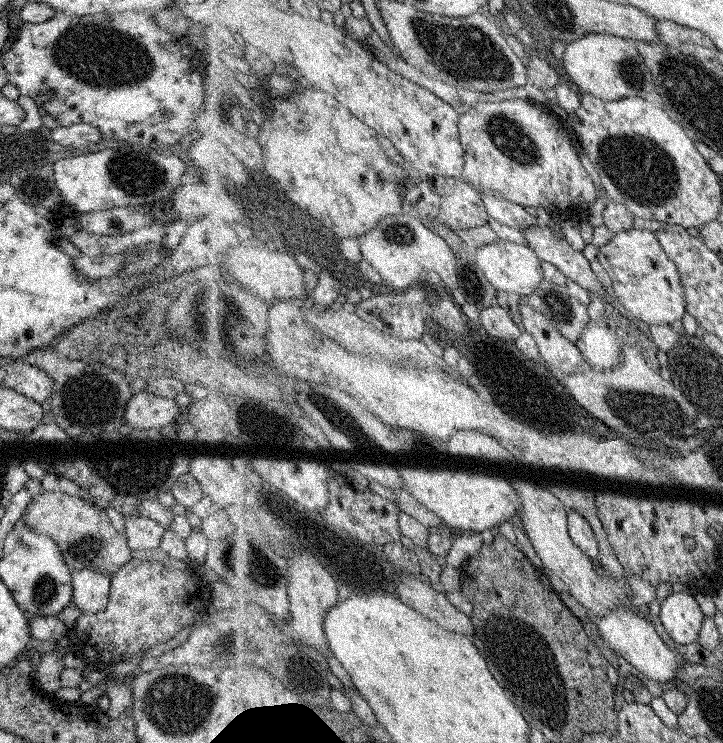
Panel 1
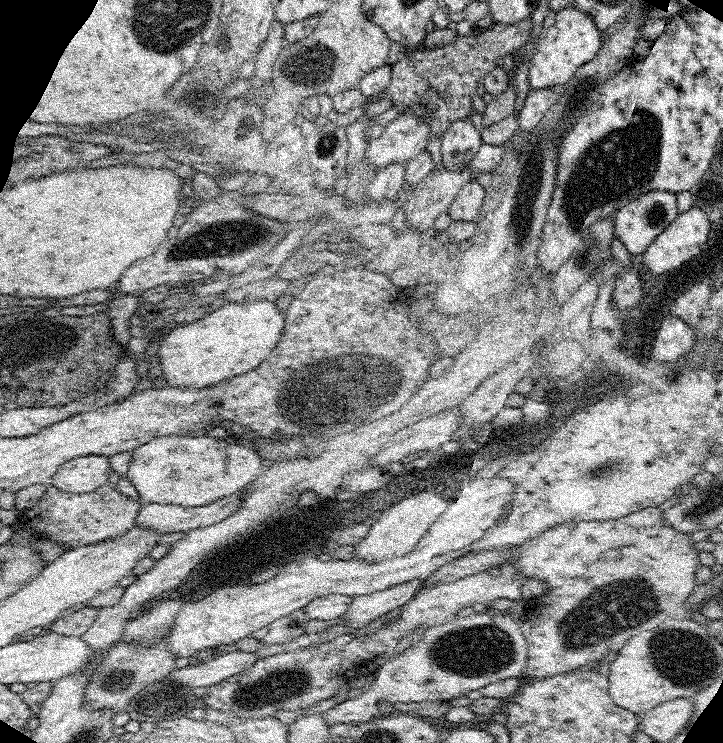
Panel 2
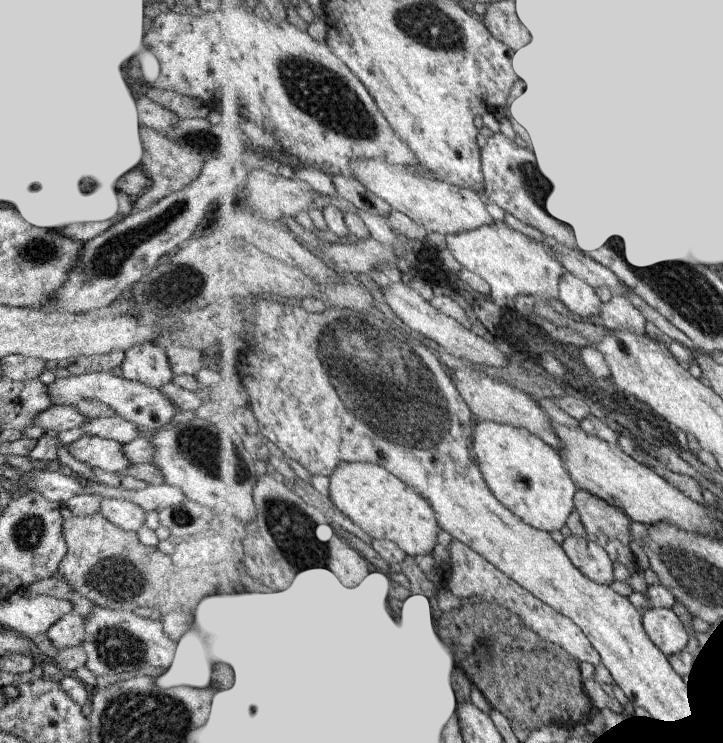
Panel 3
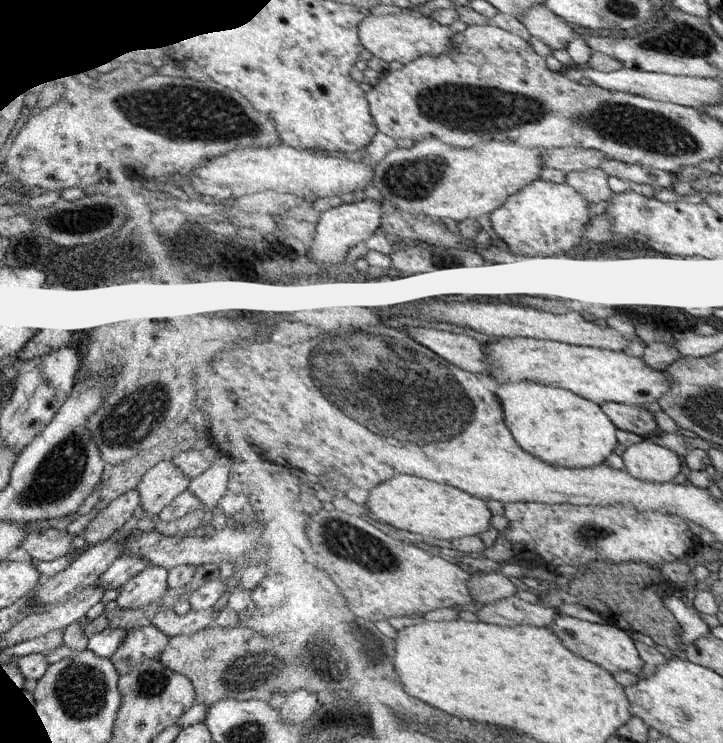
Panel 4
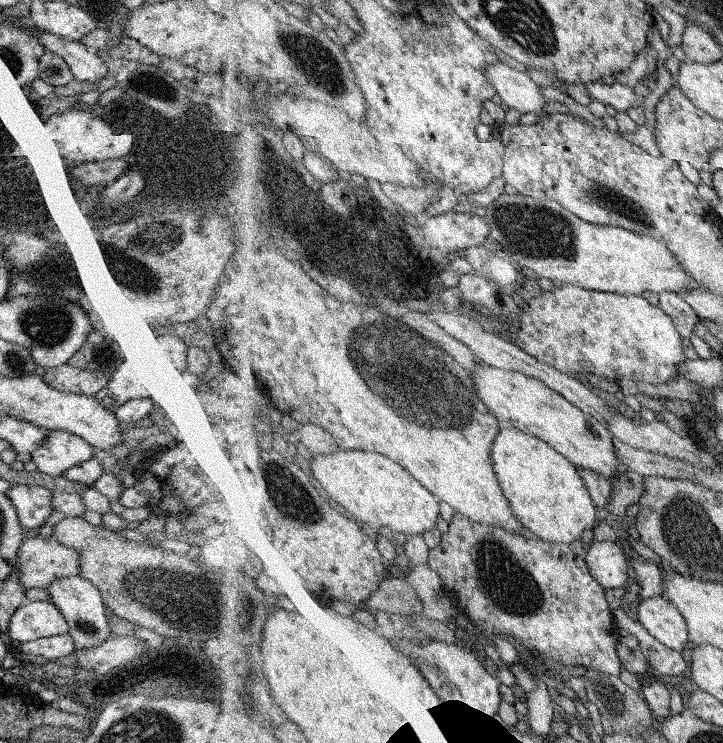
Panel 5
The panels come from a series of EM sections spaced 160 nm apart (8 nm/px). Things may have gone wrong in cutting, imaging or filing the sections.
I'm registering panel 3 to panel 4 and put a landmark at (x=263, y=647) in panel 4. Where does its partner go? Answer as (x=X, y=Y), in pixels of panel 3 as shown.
(x=153, y=562)

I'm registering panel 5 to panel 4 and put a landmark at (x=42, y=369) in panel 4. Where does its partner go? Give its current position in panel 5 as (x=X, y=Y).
(x=110, y=197)

